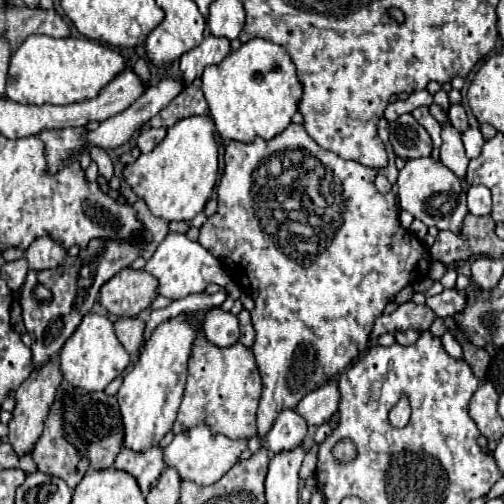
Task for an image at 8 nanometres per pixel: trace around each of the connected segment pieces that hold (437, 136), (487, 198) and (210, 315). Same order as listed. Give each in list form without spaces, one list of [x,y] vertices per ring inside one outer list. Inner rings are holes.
[[[417,107],[411,115],[429,131],[429,135],[433,139],[433,145],[439,147],[441,145],[441,125],[433,119],[433,115],[429,113],[429,107]]]
[[[483,185],[471,187],[467,191],[467,205],[469,205],[469,213],[475,215],[475,217],[489,215],[491,213],[491,193],[489,193],[489,189],[483,187]]]
[[[211,309],[207,311],[205,323],[203,323],[203,333],[207,341],[215,347],[231,347],[239,341],[239,321],[233,313],[221,311],[221,309]]]

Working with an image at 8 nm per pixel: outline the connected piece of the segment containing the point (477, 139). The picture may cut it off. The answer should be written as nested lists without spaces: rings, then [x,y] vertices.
[[[475,123],[467,127],[467,131],[461,135],[461,139],[463,139],[463,145],[465,145],[467,157],[477,157],[481,153],[483,135],[481,135],[481,131],[479,131],[479,127]]]

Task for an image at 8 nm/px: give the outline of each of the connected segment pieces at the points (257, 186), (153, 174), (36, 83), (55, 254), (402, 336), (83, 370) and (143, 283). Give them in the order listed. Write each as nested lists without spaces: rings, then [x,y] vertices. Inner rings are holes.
[[[385,119],[379,121],[379,137],[381,141],[385,143],[385,149],[389,153],[389,165],[383,167],[383,169],[375,169],[375,167],[365,167],[361,163],[353,163],[353,161],[345,161],[341,159],[339,155],[319,147],[309,135],[307,131],[303,129],[303,125],[295,125],[291,123],[281,135],[277,135],[275,139],[271,141],[265,141],[261,137],[255,137],[255,141],[251,143],[239,143],[239,141],[231,141],[227,147],[225,147],[225,169],[223,169],[223,175],[221,175],[221,181],[217,185],[217,213],[207,217],[205,225],[201,227],[201,235],[199,235],[199,243],[211,251],[215,257],[219,257],[219,261],[223,263],[223,267],[231,273],[233,281],[255,301],[255,309],[251,311],[251,321],[253,321],[253,327],[255,327],[255,345],[253,345],[253,355],[255,355],[255,361],[257,361],[257,369],[261,373],[261,381],[263,381],[263,393],[261,393],[261,401],[259,401],[259,409],[257,409],[257,429],[259,429],[259,435],[265,435],[277,413],[287,409],[287,407],[295,407],[307,393],[315,391],[319,385],[323,385],[331,375],[335,373],[341,373],[351,361],[355,361],[361,351],[367,349],[367,343],[369,343],[369,331],[371,331],[371,325],[373,325],[373,319],[377,315],[383,313],[385,305],[389,301],[395,299],[395,295],[405,287],[405,285],[411,285],[411,283],[417,283],[421,279],[427,277],[427,271],[431,267],[431,255],[429,251],[409,235],[409,231],[405,231],[399,223],[399,207],[397,207],[397,191],[395,191],[395,181],[397,181],[397,167],[395,167],[395,153],[393,153],[393,147],[389,143],[389,125]],[[377,175],[385,175],[389,179],[389,183],[393,185],[393,189],[389,193],[379,193],[377,187],[375,187],[375,177]],[[269,189],[277,189],[277,191],[287,191],[291,193],[291,197],[301,197],[305,195],[305,201],[303,201],[303,207],[301,211],[305,211],[307,215],[307,221],[285,221],[285,209],[283,209],[283,199],[269,199]]]
[[[195,115],[177,121],[151,153],[127,165],[123,175],[131,189],[145,199],[155,217],[165,221],[191,221],[203,211],[217,181],[217,145],[211,117]]]
[[[29,35],[11,55],[5,95],[23,105],[69,105],[95,97],[123,69],[125,59],[101,43],[75,37],[55,39],[47,35]]]
[[[39,237],[25,251],[25,257],[27,257],[29,269],[43,271],[43,269],[57,269],[59,265],[63,265],[67,251],[51,237]]]
[[[407,329],[407,331],[399,331],[399,333],[395,333],[395,339],[397,339],[397,343],[399,345],[413,345],[417,339],[419,339],[419,331],[415,331],[415,329]]]
[[[87,313],[75,333],[65,341],[61,353],[59,353],[59,367],[63,377],[79,389],[85,391],[103,391],[115,377],[121,377],[121,373],[131,363],[129,353],[123,349],[119,339],[115,337],[113,323],[97,313]]]
[[[121,269],[101,287],[101,305],[119,317],[137,317],[157,297],[157,281],[147,271]]]

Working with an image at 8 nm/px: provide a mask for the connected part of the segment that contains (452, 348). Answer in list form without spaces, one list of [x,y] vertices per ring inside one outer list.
[[[445,333],[445,335],[441,337],[441,341],[443,341],[445,351],[447,351],[451,357],[455,357],[457,361],[461,361],[461,359],[463,359],[463,351],[461,351],[459,343],[457,343],[457,341],[451,337],[451,333]]]

